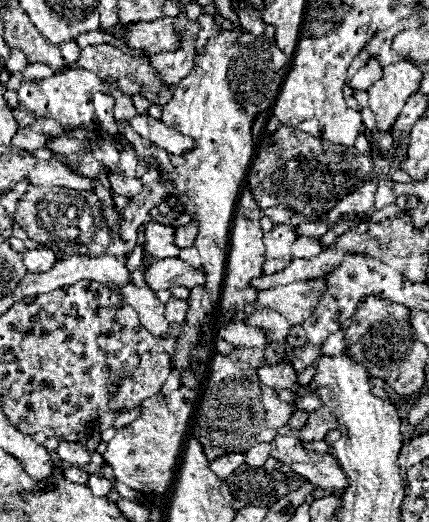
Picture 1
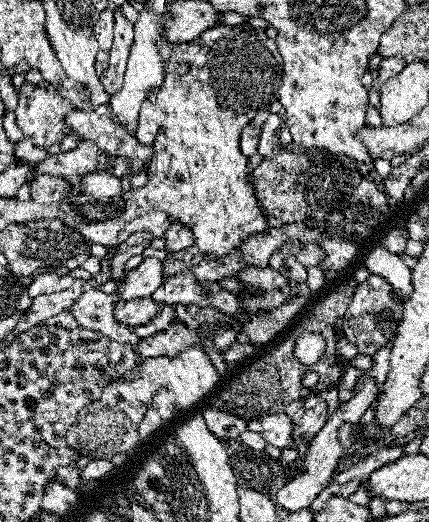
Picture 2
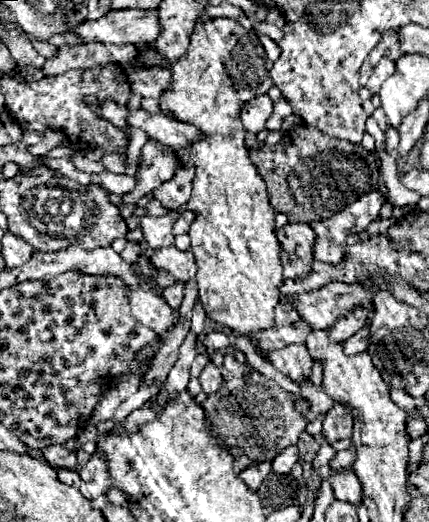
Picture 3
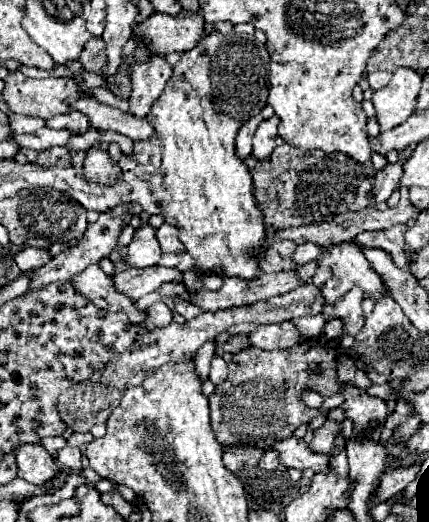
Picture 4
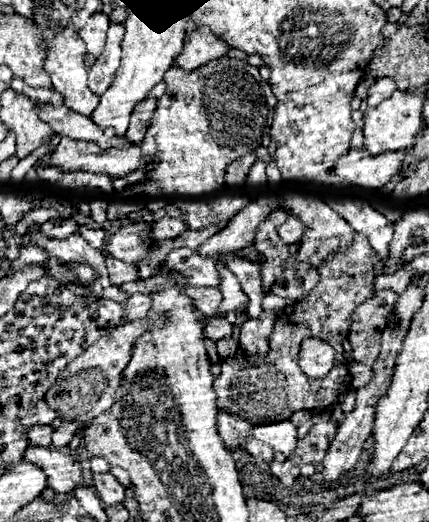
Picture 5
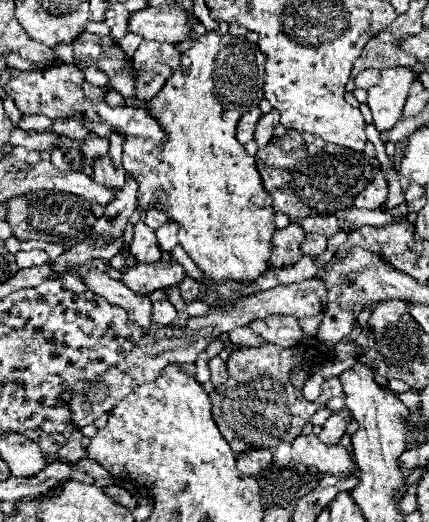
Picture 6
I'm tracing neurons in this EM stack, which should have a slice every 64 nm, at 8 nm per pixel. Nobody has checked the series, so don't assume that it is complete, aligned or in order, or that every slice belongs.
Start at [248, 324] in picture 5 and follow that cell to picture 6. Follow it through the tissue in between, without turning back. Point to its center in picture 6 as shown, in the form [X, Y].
[283, 331]

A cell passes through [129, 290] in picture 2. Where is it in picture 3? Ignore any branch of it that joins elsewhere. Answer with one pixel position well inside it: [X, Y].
[158, 231]

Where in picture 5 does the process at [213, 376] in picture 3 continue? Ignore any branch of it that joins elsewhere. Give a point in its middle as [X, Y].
[226, 348]

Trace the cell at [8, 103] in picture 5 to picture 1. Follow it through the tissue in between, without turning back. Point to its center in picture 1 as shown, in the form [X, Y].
[68, 98]

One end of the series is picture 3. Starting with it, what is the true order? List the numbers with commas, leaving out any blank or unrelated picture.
3, 1, 6, 4, 2, 5

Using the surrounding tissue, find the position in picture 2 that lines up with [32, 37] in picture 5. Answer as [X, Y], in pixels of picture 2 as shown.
[50, 30]

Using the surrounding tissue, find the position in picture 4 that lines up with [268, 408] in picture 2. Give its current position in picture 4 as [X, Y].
[277, 429]

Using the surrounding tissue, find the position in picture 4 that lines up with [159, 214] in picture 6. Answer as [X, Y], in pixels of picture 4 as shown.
[164, 215]

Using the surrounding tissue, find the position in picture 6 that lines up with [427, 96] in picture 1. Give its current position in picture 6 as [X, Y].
[426, 97]

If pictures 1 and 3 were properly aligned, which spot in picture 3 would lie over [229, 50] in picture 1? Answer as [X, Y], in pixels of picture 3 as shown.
[224, 41]

